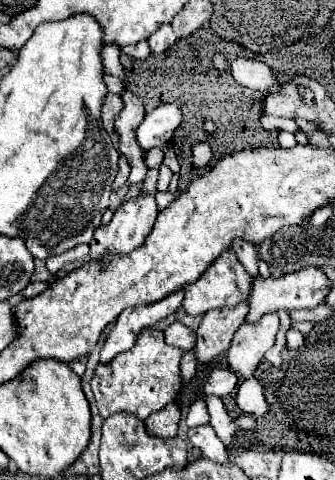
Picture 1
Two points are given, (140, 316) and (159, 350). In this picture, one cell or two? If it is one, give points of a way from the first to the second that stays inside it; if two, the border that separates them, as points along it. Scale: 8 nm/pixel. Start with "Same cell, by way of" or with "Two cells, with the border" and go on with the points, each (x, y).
Two cells, with the border (100, 363), (111, 362), (118, 354), (131, 350), (138, 341), (138, 336), (146, 328), (157, 326)

